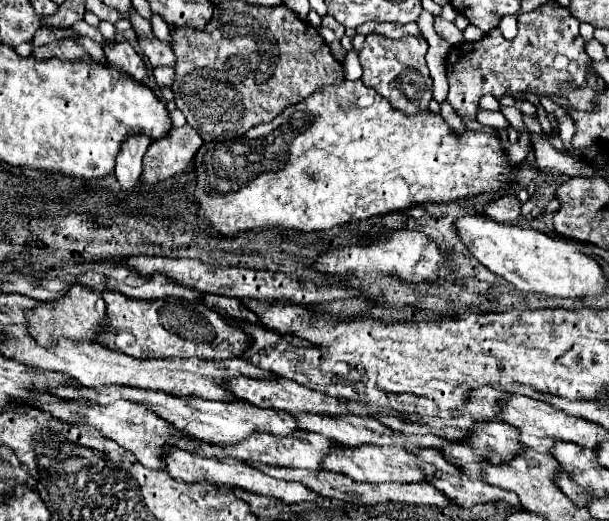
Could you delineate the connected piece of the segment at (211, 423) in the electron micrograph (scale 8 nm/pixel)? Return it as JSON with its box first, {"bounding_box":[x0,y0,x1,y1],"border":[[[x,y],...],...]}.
{"bounding_box":[111,387,299,445],"border":[[[115,387],[111,393],[117,393],[119,397],[145,405],[149,411],[153,411],[157,417],[173,423],[177,429],[187,431],[195,439],[205,439],[209,443],[219,443],[219,445],[233,445],[243,441],[251,433],[273,433],[277,437],[291,435],[299,431],[295,417],[287,411],[277,411],[277,409],[261,409],[251,403],[235,401],[235,403],[213,403],[213,401],[203,401],[197,397],[175,397],[165,391],[149,391],[149,389],[135,389],[135,387]]]}

